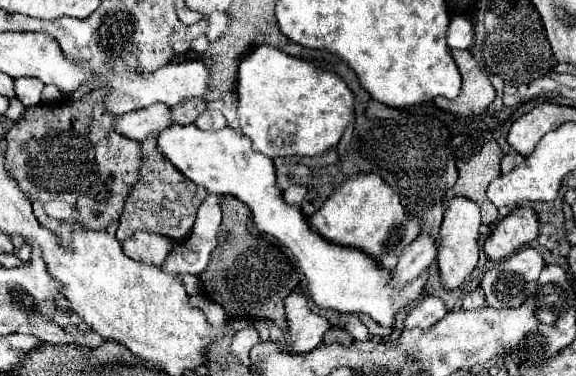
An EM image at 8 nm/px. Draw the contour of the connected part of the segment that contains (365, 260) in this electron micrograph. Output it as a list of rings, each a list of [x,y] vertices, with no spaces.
[[[172,125],[158,135],[158,151],[166,155],[166,159],[176,165],[184,177],[206,187],[208,193],[234,195],[244,201],[252,211],[256,227],[262,233],[274,235],[294,253],[298,267],[308,279],[310,297],[318,307],[336,309],[340,313],[366,313],[382,327],[394,327],[398,311],[422,293],[428,273],[422,273],[402,289],[394,289],[388,285],[390,271],[378,267],[370,257],[366,257],[366,253],[350,247],[338,247],[312,231],[300,207],[288,205],[282,199],[282,191],[276,187],[276,169],[272,159],[254,151],[252,141],[236,133],[232,127],[210,133],[198,131],[196,125]]]

